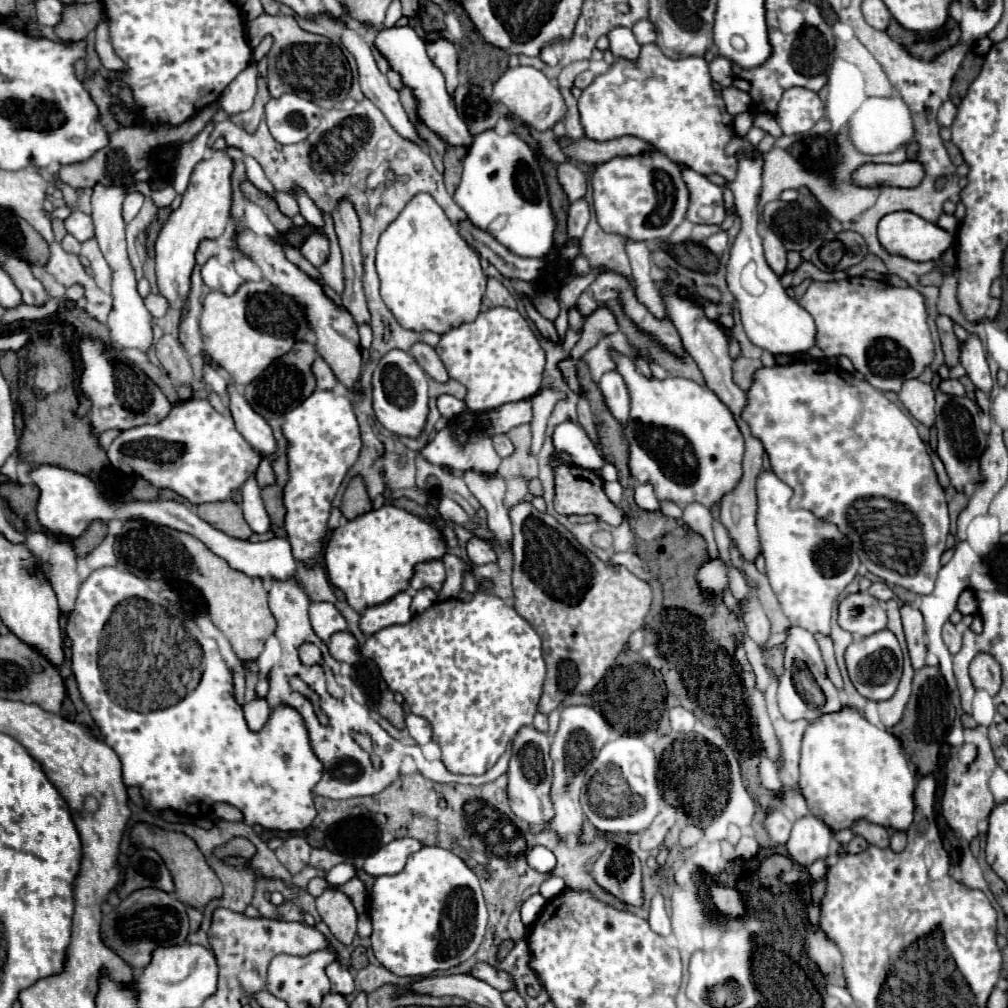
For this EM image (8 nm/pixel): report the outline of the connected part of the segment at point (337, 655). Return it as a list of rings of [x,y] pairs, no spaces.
[[[347,631],[345,633],[335,633],[329,639],[327,647],[329,647],[331,657],[337,659],[337,661],[343,661],[343,663],[351,663],[353,665],[361,657],[355,637],[351,633],[347,633]]]

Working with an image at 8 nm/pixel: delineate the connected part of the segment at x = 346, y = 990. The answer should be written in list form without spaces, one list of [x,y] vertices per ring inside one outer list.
[[[333,961],[327,967],[327,977],[331,979],[331,991],[351,995],[355,991],[355,981],[349,965],[343,965],[341,961]]]

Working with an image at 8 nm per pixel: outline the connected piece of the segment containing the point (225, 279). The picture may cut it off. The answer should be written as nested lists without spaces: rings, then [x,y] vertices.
[[[211,257],[201,267],[201,279],[207,287],[231,295],[245,279],[235,271],[233,263],[221,263],[219,257]]]

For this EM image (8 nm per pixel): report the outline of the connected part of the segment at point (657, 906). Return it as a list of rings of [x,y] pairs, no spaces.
[[[655,896],[653,898],[648,922],[652,931],[655,931],[659,935],[666,935],[672,932],[663,896]]]

